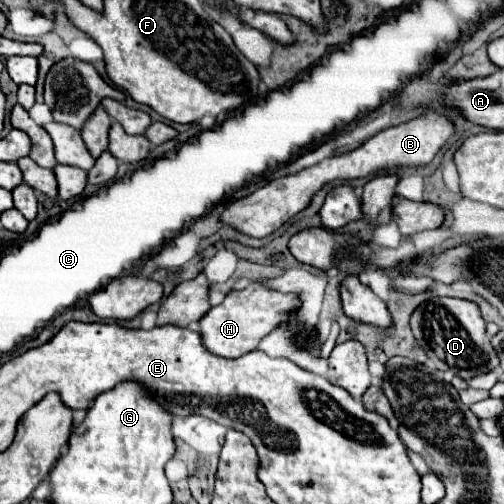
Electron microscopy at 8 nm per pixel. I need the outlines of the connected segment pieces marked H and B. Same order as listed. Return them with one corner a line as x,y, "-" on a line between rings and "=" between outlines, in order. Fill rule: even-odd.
253,282
245,290
229,292
225,300
211,308
201,320
201,336
203,344
209,352
223,358
239,358
259,346
259,342
277,326
281,326
289,314
301,308
301,300
297,294
281,294
277,290
267,288
265,284
=
427,112
427,114
423,114
419,118
413,118
413,120
405,122
405,124
385,128
383,132
369,138
363,146
359,146
357,150
353,150
349,154
325,158
319,164
301,170
295,176
283,176
283,178
271,180
269,184
257,188
253,194
229,202
225,206
225,210
221,212
219,220
225,226
231,226
237,232
247,234
251,238
265,238
271,232
275,232
277,228
281,228
297,212
305,210
309,206
313,194
323,184
327,184
331,180
363,178
363,176
375,174
375,172
385,170
385,168
395,168
395,166
429,164
435,158
435,154
441,150
441,146
449,140
451,134
453,134
453,124
445,116
439,116
435,112

